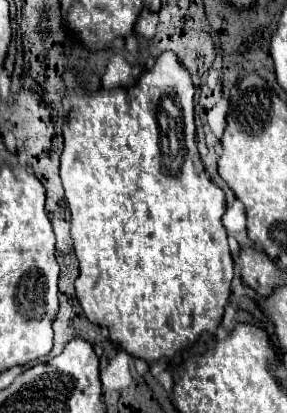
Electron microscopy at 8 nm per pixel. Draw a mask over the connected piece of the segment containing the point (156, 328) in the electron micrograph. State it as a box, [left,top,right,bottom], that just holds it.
[61,51,233,363]

